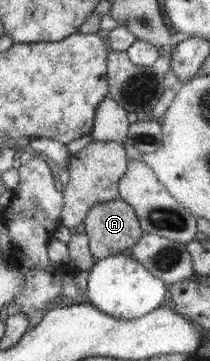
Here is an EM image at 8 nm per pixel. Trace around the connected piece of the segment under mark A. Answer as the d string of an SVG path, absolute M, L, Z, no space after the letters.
M121 200L96 203L83 223L94 261L131 249L142 233L133 210Z

